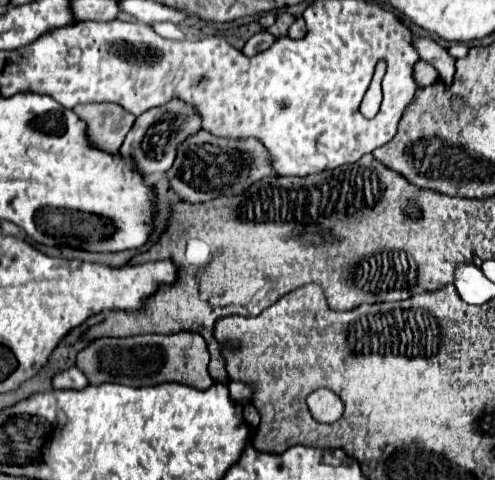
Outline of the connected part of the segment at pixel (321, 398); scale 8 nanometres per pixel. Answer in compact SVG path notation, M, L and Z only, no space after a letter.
M317 389L307 397L313 419L321 423L335 423L343 415L343 403L331 389Z

